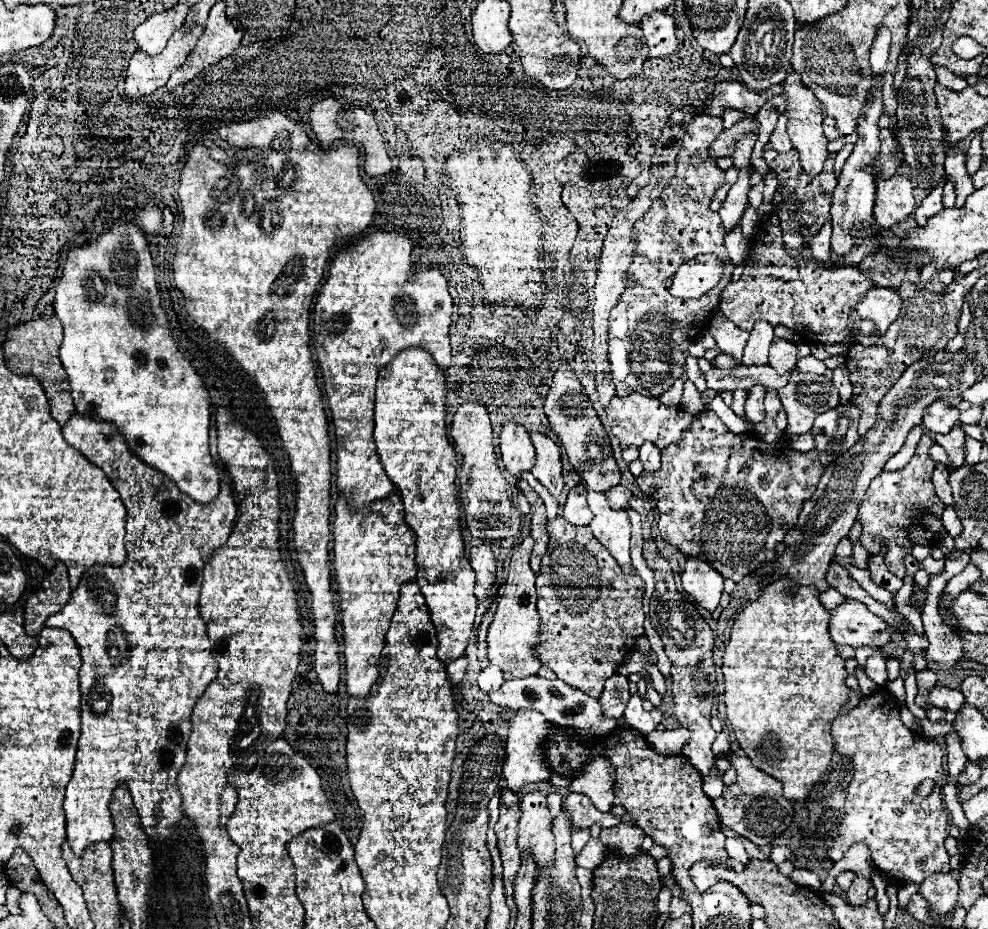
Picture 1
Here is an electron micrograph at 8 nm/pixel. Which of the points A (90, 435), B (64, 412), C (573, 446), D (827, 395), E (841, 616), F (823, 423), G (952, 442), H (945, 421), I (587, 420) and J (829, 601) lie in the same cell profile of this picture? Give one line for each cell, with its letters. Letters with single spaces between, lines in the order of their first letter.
A
B
C I
D
E
F
G
H
J

